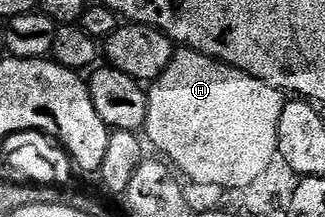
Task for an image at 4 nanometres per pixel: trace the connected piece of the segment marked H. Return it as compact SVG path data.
M179 48L172 63L168 63L166 70L149 86L146 98L145 140L149 144L151 141L186 181L240 191L260 179L260 175L264 175L264 171L268 171L270 164L278 157L280 115L287 102L282 90L223 61L217 61L215 57L194 49Z

